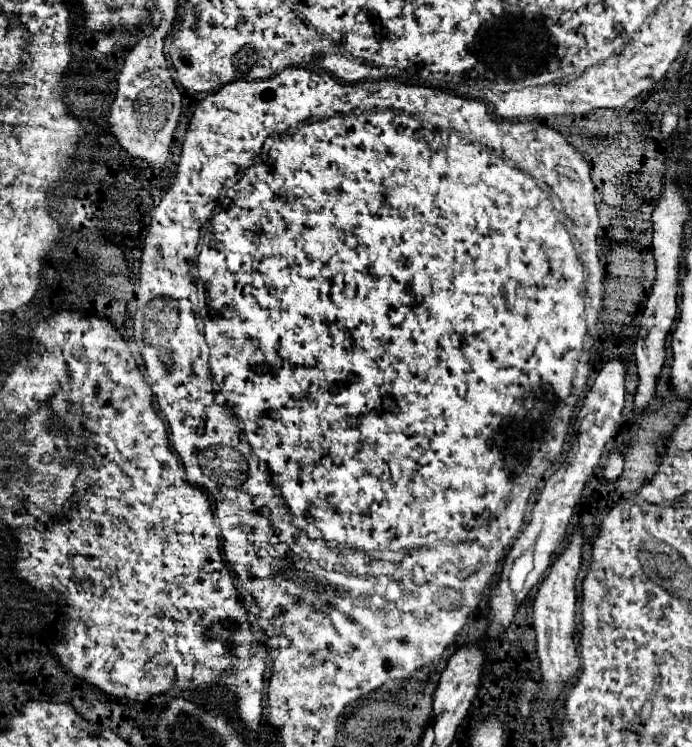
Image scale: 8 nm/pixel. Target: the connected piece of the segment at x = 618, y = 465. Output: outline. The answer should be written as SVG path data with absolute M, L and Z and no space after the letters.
M612 452L608 456L608 460L604 462L604 478L610 482L610 480L616 480L620 474L622 474L622 466L624 466L624 458L616 452Z

